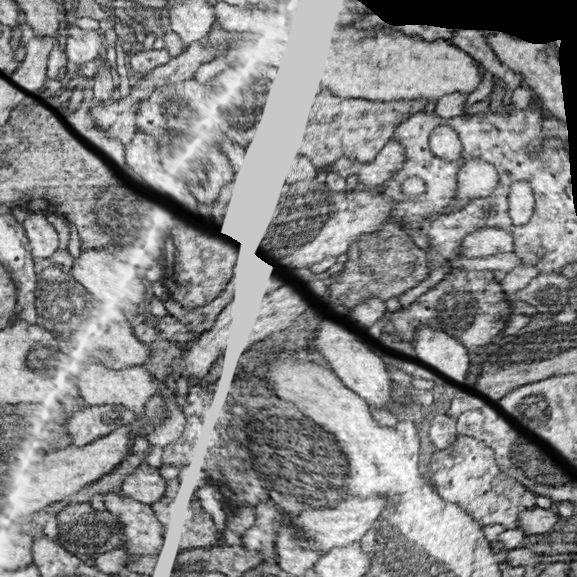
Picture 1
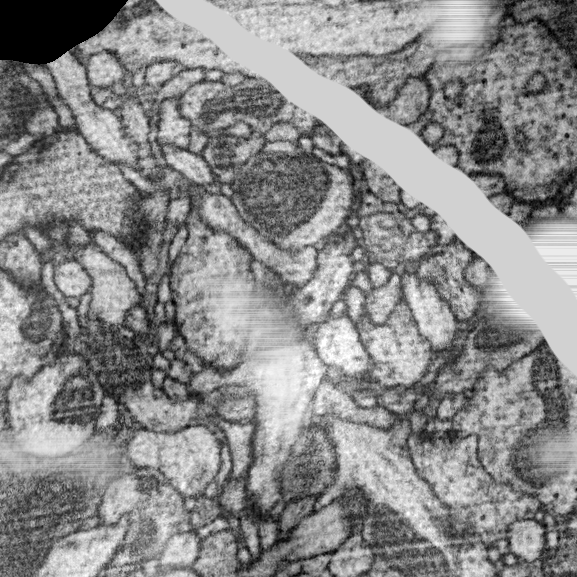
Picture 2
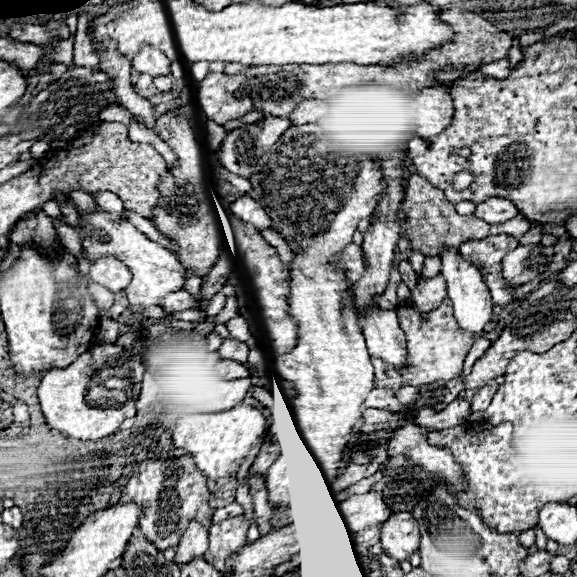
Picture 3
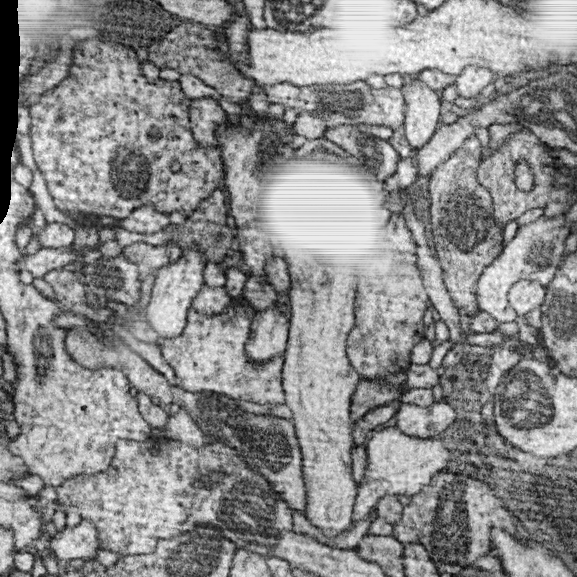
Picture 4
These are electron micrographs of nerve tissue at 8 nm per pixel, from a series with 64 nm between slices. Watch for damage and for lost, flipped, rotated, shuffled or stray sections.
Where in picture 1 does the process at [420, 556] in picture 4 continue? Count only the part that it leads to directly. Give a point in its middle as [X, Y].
[145, 485]

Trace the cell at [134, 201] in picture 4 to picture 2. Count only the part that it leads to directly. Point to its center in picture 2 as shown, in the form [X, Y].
[557, 121]

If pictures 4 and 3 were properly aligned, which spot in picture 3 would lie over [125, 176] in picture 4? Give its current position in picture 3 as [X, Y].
[520, 167]

